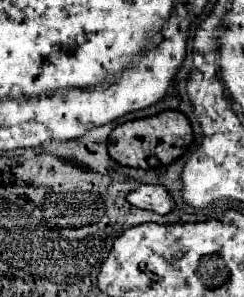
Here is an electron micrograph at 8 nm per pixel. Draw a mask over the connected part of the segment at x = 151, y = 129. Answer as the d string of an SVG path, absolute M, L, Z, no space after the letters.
M167 110L167 112L161 112L151 118L133 120L133 122L125 122L125 124L117 126L109 134L107 146L109 146L109 156L123 166L149 168L151 156L157 156L159 162L167 166L173 160L181 158L193 146L193 128L191 128L191 122L187 120L185 114Z

